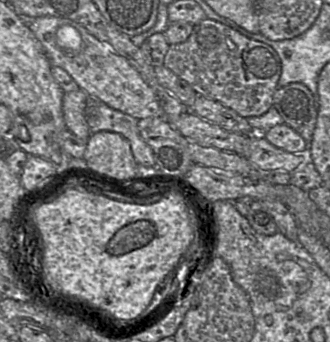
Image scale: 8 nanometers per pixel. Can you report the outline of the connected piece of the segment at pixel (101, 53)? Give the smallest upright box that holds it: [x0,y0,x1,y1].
[21,16,164,120]

